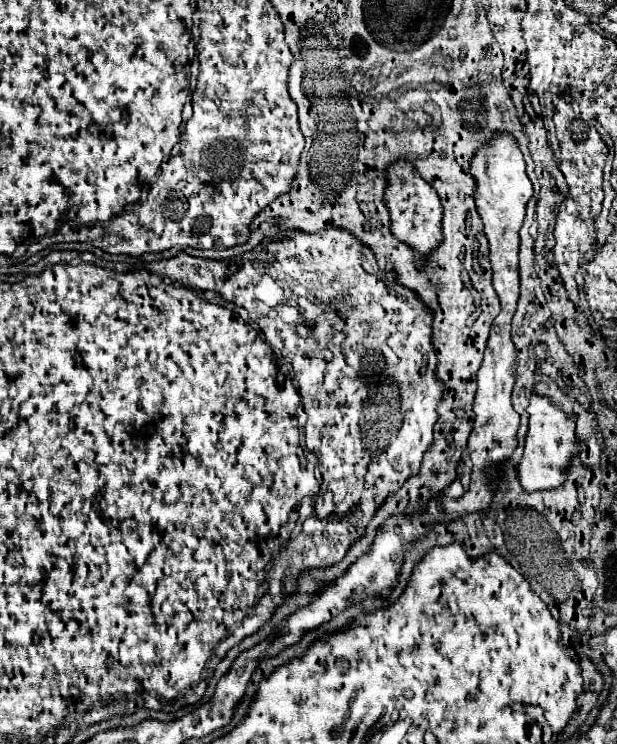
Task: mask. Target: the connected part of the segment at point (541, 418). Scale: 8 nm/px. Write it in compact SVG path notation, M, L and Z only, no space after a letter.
M537 392L531 394L529 402L529 430L525 436L525 450L521 460L517 462L517 480L527 494L559 488L569 478L571 460L579 456L583 440L577 436L577 414L565 414L559 410L549 396L541 396Z

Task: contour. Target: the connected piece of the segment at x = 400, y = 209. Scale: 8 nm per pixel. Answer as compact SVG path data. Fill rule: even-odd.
M395 162L389 166L389 188L385 194L385 204L391 214L391 232L399 240L413 246L421 254L429 254L441 242L443 208L439 196L431 186L427 186L427 182L423 182L423 178L411 170L411 166L405 166L405 162Z

